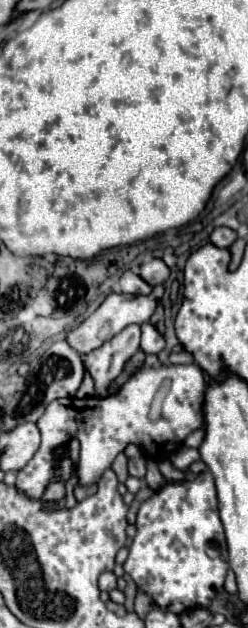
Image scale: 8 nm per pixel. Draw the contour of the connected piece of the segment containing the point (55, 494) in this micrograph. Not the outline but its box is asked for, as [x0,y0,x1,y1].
[45,481,65,505]

